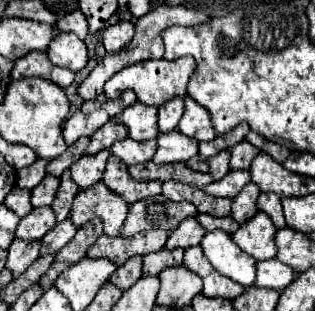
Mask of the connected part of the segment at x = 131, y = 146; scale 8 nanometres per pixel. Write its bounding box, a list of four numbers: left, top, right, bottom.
[110,138,156,166]

